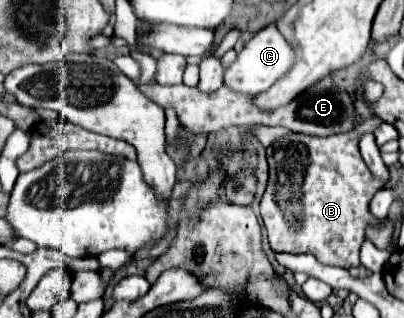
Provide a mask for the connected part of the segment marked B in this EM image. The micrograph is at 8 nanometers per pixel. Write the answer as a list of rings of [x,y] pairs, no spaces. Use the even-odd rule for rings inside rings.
[[[372,114],[345,134],[317,138],[291,132],[273,140],[267,148],[269,184],[261,198],[261,218],[273,252],[313,254],[323,264],[347,270],[359,266],[365,230],[369,226],[383,228],[385,224],[369,208],[371,198],[383,190],[385,182],[371,174],[359,154],[357,140],[365,133],[373,133],[382,123]]]

